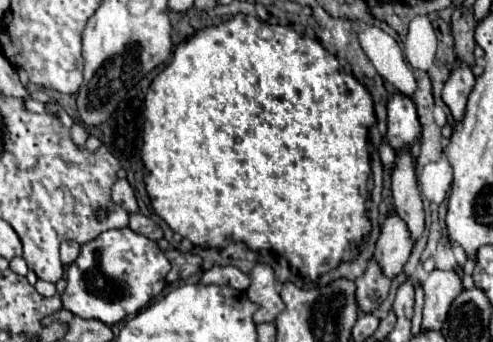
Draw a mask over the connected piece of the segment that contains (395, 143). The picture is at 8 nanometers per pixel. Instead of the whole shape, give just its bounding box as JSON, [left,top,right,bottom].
[386,93,420,149]

